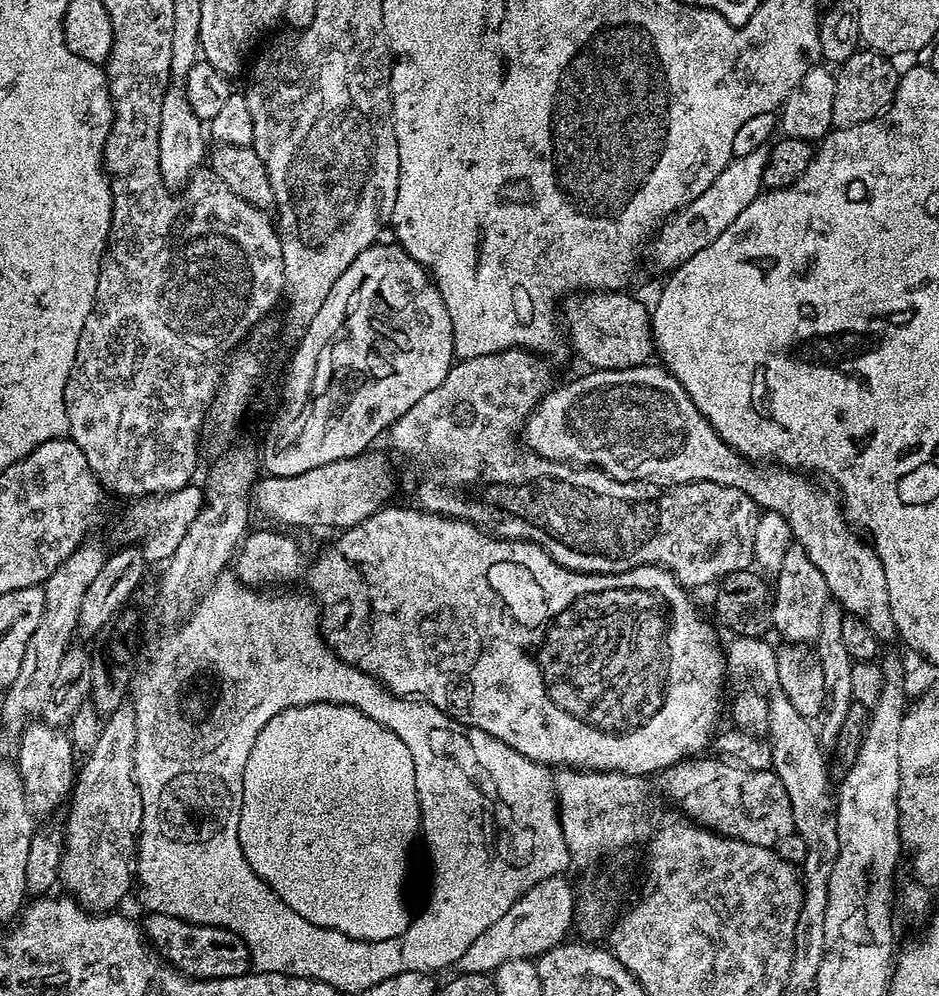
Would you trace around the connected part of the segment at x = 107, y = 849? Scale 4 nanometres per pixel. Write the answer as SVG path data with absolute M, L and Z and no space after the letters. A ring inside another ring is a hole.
M123 706L117 709L115 713L109 715L103 722L104 729L100 732L100 737L96 740L96 745L92 748L92 753L89 754L85 764L79 767L76 775L76 783L72 789L70 797L70 808L72 810L68 816L68 824L65 825L64 831L64 853L62 854L62 862L60 863L60 878L59 883L64 884L63 891L67 895L77 899L85 908L89 910L112 910L117 907L116 903L131 890L132 884L134 888L134 877L136 876L136 850L138 847L138 837L140 835L140 819L142 818L142 794L136 785L136 774L134 762L134 750L136 749L136 729L138 727L138 712L135 707Z

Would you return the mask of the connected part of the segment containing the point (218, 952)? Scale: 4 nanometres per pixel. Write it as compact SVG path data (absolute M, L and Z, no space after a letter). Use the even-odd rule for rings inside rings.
M154 912L145 915L142 931L147 943L155 948L167 963L193 980L217 980L246 976L252 968L252 959L246 942L225 928L209 924L188 924L170 914Z

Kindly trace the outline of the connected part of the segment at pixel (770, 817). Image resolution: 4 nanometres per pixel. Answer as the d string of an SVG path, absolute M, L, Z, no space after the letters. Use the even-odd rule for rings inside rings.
M689 758L680 760L674 766L659 773L660 788L672 800L684 800L683 815L702 828L708 828L720 836L728 836L732 840L750 842L754 846L772 848L782 838L793 835L792 811L790 798L786 798L786 786L777 778L776 773L769 770L750 771L739 764L727 762L722 758L700 760L704 758Z

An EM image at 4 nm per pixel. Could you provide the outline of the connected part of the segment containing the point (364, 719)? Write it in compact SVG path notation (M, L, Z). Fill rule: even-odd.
M311 704L287 708L266 726L262 726L262 734L254 738L254 750L250 750L250 758L246 758L246 770L242 778L242 806L238 818L238 842L242 846L242 854L246 854L246 862L274 890L294 914L302 914L306 922L314 922L314 926L322 926L326 930L334 930L338 934L346 934L355 940L378 942L386 938L394 938L402 934L410 923L408 908L404 905L404 883L408 880L408 859L412 856L412 847L418 844L420 831L420 803L416 789L414 774L414 758L410 758L410 746L398 738L386 726L374 722L362 710L345 704Z

